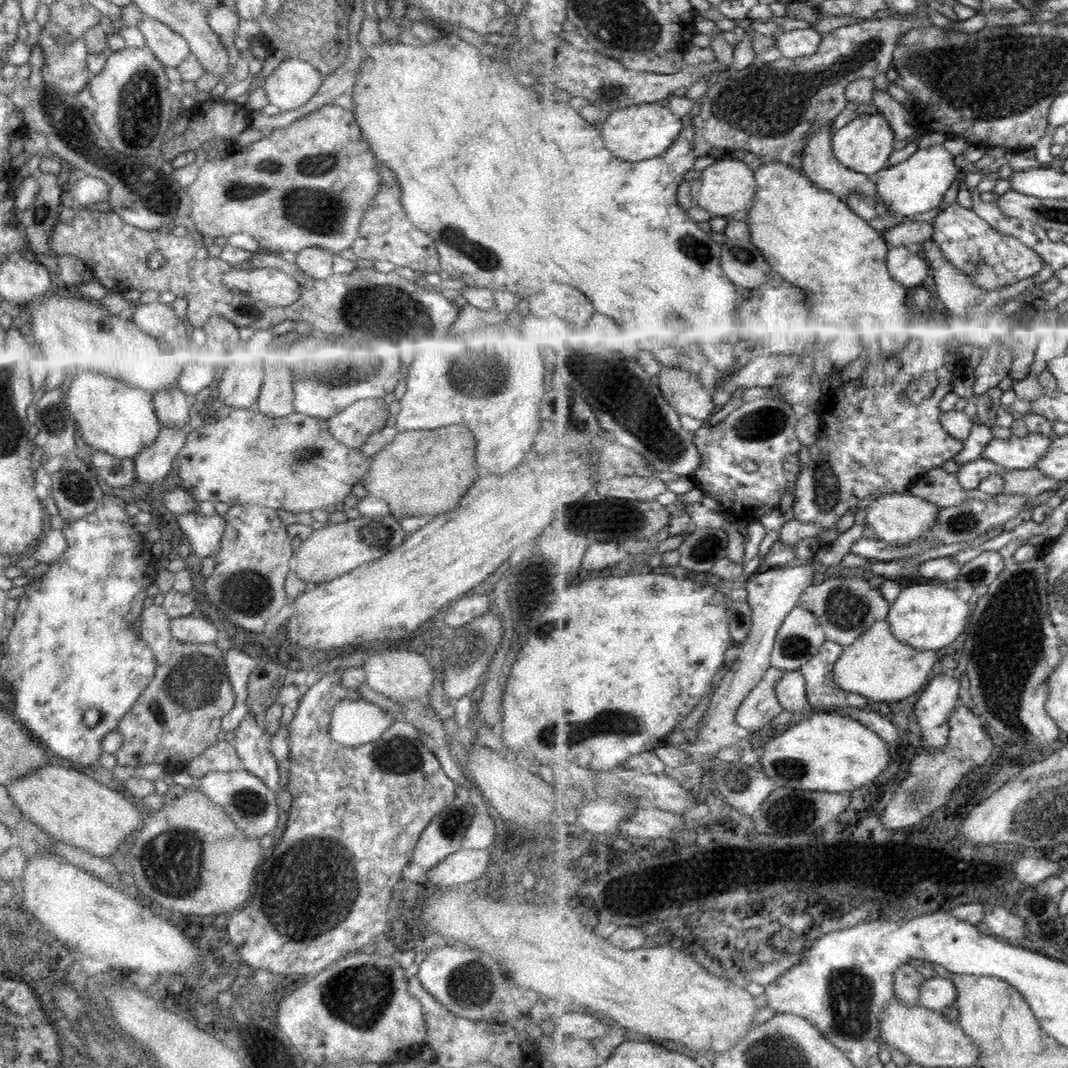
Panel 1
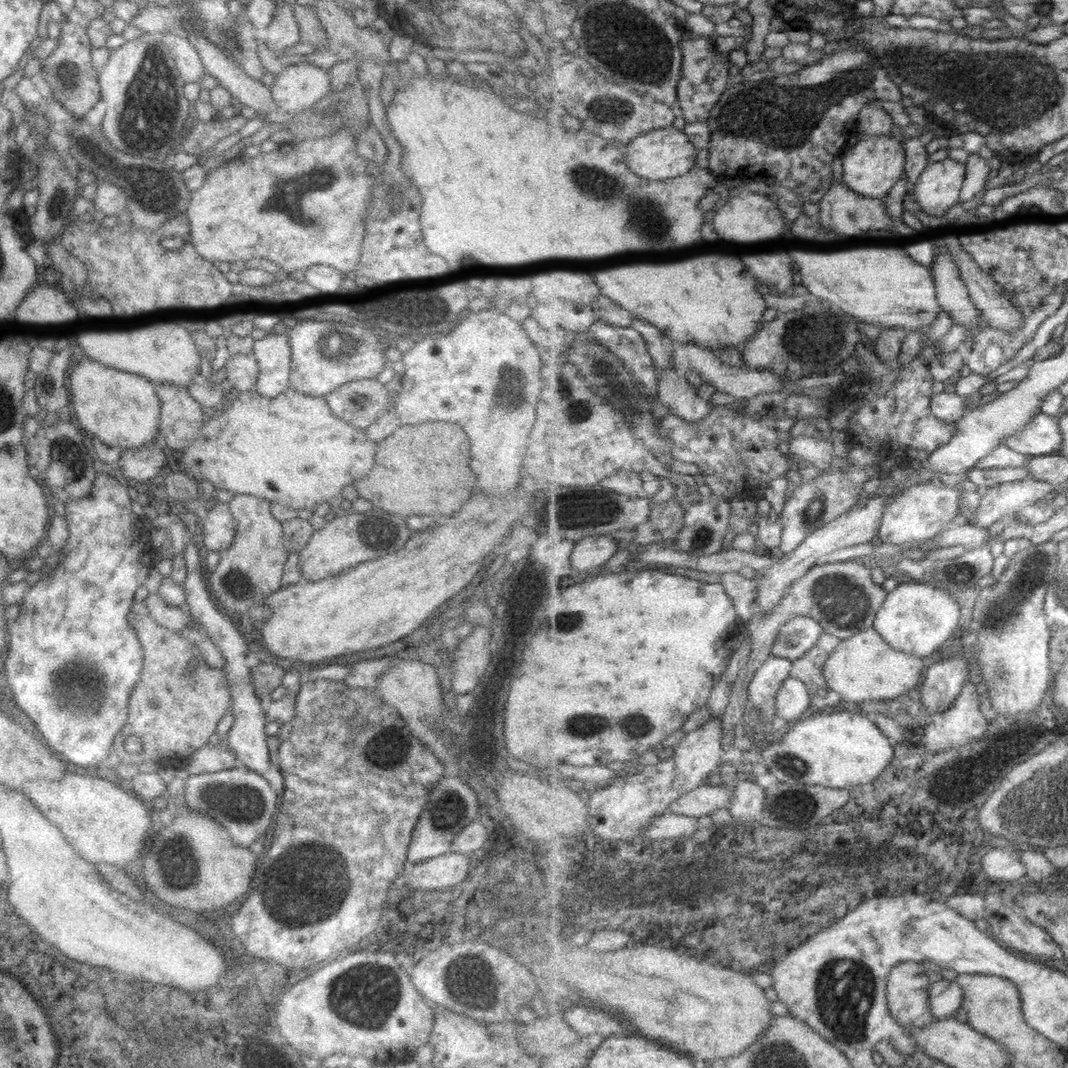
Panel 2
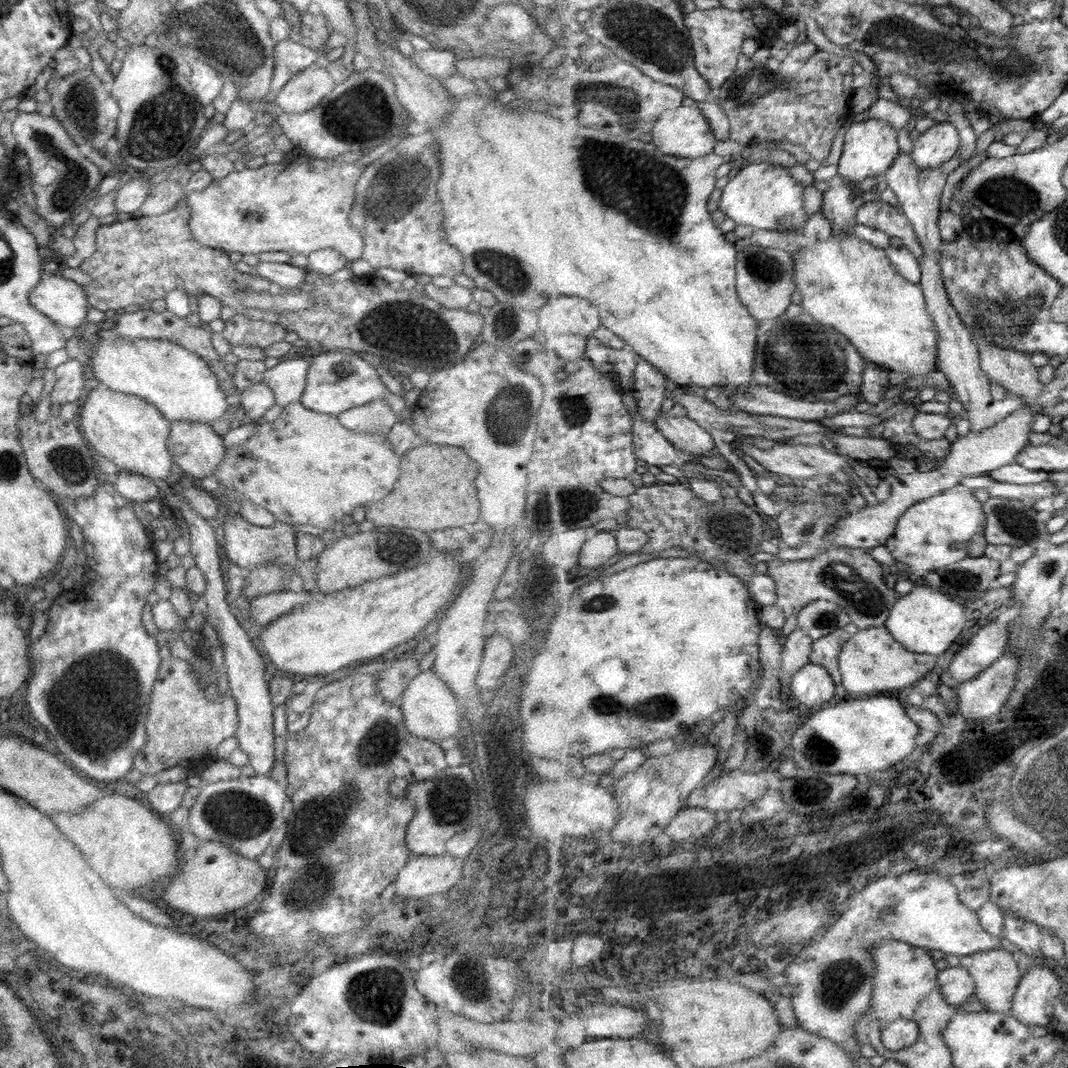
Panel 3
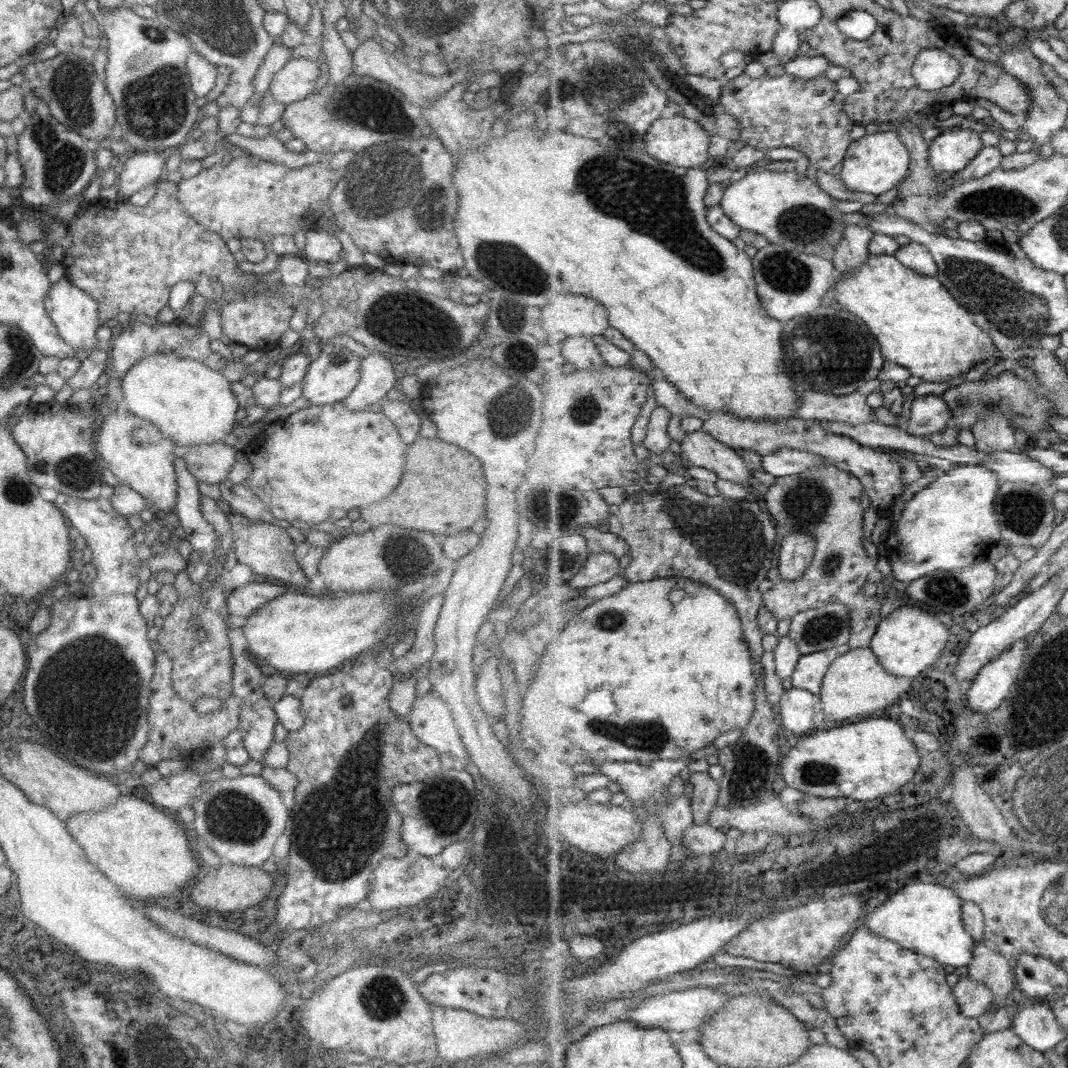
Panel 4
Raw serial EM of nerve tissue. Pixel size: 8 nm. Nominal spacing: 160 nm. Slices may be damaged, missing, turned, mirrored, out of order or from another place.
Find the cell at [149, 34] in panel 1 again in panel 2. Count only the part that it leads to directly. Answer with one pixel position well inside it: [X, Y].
[186, 61]

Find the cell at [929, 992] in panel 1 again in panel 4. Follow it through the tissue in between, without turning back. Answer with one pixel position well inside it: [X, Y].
[975, 998]

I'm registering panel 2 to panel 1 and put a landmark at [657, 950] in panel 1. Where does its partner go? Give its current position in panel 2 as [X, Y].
[651, 948]

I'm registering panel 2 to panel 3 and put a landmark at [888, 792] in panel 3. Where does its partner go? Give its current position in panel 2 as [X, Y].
[878, 808]

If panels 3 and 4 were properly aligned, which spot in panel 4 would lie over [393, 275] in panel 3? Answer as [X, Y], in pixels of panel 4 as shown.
[386, 264]

